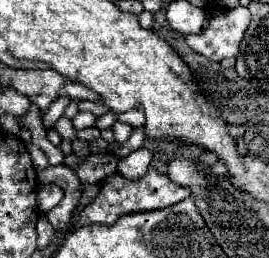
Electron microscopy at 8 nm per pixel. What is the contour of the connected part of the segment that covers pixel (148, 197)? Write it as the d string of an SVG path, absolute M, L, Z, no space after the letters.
M148 168L148 172L138 180L128 180L120 174L112 174L112 176L106 176L106 184L102 184L100 194L96 196L96 200L92 200L92 204L88 204L82 210L82 214L78 216L78 222L74 222L72 228L80 228L80 226L94 223L112 225L116 222L116 218L120 218L124 214L166 208L176 202L182 202L188 196L190 196L190 188L174 184L166 174L160 174L154 168Z

